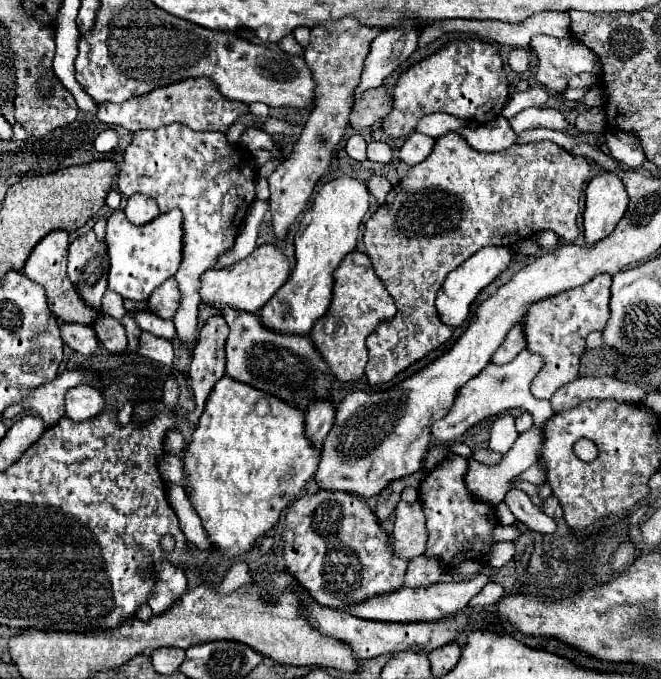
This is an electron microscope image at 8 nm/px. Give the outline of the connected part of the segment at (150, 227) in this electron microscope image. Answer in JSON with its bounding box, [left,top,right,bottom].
[106,210,182,300]

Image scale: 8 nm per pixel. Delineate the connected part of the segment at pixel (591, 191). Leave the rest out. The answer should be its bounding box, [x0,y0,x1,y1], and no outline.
[584,172,628,244]

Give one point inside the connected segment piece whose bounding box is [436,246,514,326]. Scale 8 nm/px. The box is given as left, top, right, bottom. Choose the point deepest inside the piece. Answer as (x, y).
(462, 286)

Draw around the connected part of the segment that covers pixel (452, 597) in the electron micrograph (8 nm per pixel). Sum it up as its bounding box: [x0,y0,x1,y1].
[344,574,488,622]

